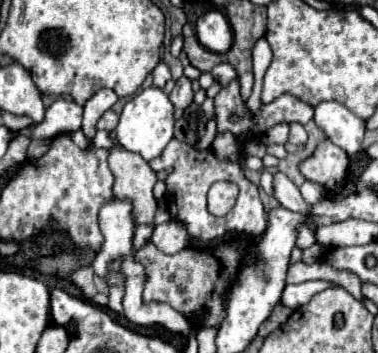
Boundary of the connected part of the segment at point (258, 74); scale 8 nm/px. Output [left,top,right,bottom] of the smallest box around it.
[253,37,271,79]

